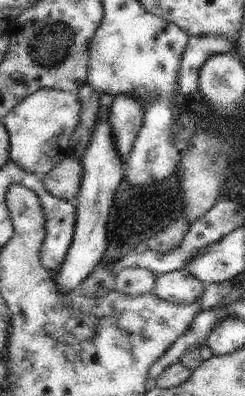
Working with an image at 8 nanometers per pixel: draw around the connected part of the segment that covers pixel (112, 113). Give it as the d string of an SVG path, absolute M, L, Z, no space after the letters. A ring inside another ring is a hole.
M132 93L117 94L109 106L109 119L119 155L125 165L133 142L142 128L144 104Z

